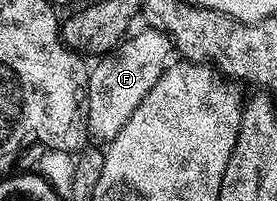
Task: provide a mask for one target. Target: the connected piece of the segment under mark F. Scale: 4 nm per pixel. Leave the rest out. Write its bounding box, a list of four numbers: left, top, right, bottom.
[86,28,172,144]

